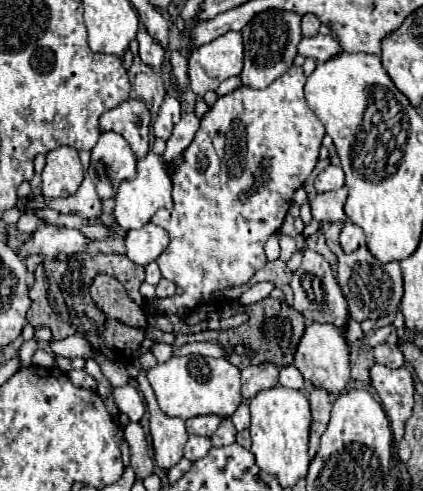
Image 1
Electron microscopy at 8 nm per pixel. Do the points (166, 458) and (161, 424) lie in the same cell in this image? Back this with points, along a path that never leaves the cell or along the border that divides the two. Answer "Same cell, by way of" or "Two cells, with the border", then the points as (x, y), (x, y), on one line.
Same cell, by way of (157, 441)

